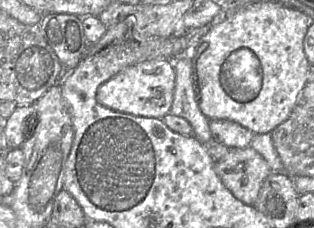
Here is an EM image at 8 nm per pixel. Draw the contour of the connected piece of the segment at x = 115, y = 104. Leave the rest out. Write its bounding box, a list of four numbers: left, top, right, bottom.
[97,59,175,118]

